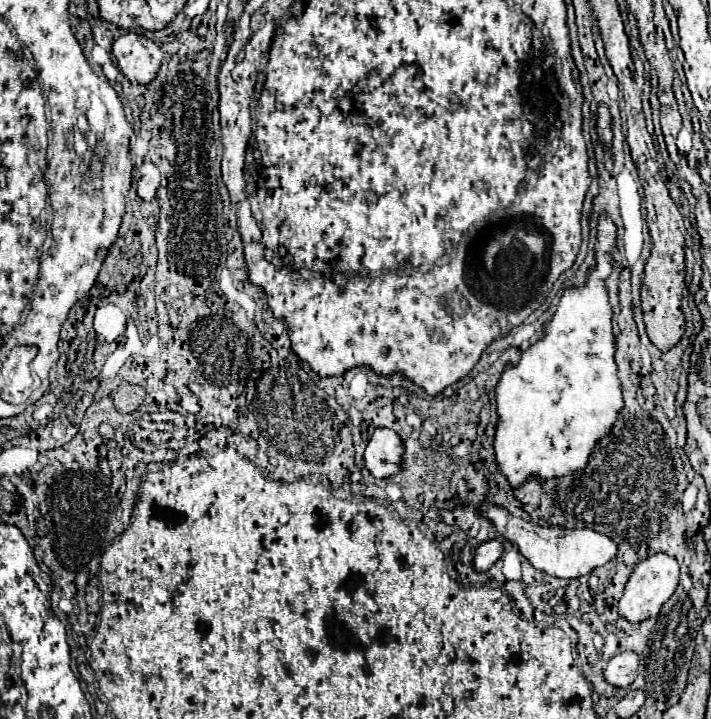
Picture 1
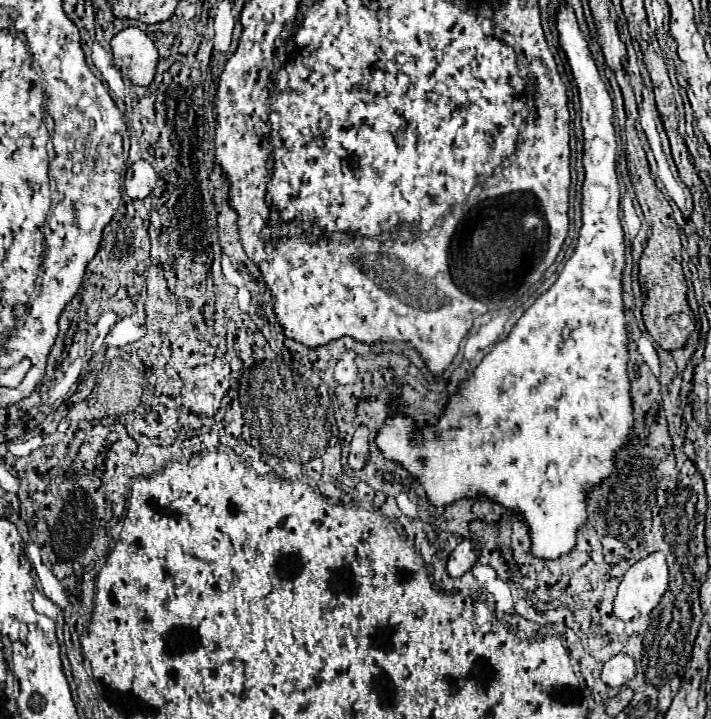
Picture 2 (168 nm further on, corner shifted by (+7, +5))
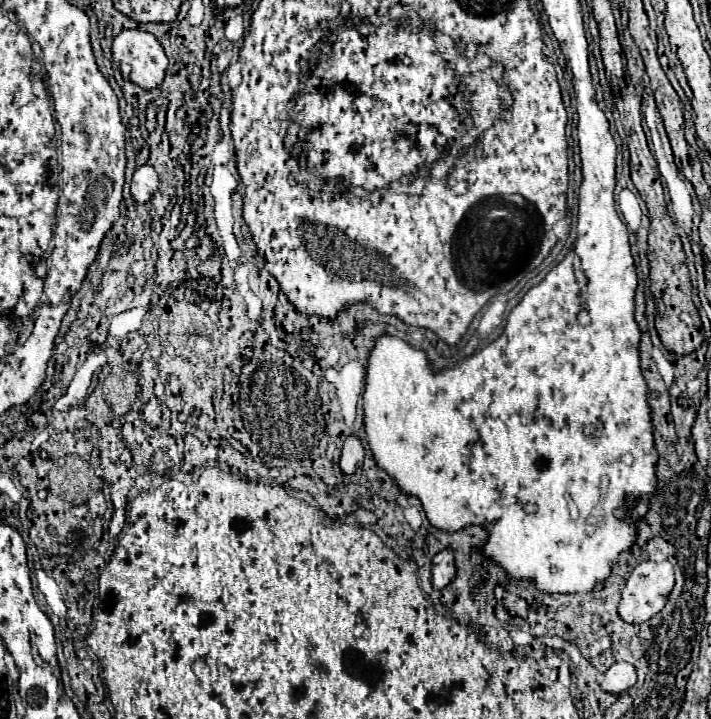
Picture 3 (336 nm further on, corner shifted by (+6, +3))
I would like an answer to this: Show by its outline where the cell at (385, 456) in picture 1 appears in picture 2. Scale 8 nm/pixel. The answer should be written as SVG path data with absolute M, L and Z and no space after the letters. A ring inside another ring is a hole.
M360 426L354 432L352 444L350 444L350 456L348 456L348 464L352 470L362 470L370 458L370 450L368 450L368 426Z

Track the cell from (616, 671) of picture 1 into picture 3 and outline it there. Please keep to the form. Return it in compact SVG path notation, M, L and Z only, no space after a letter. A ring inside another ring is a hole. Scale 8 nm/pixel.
M617 662L613 664L601 678L599 678L599 684L605 692L609 694L623 694L627 692L631 686L635 686L637 682L637 670L633 664L629 662Z

